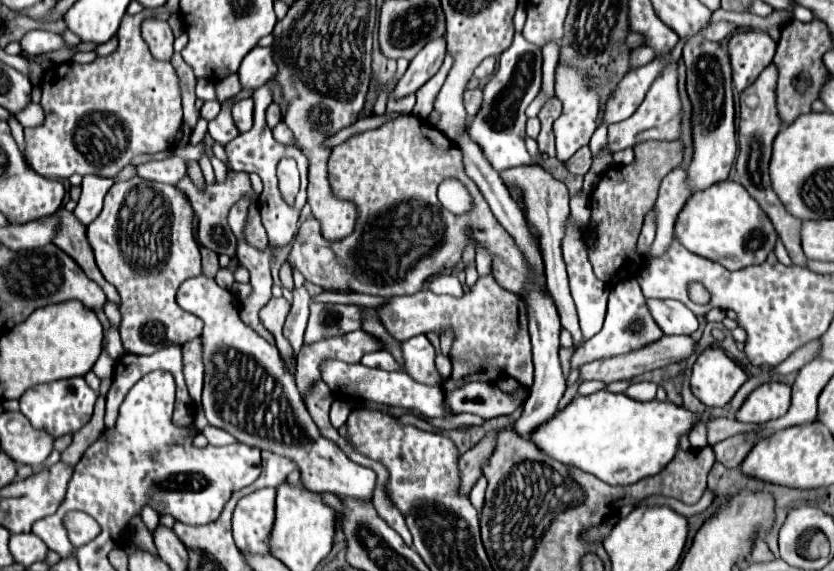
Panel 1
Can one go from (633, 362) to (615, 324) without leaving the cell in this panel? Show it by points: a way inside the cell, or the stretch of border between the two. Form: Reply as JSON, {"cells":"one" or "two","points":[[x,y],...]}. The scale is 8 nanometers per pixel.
{"cells":"two","points":[[578,369],[579,366],[593,360],[626,355],[627,352],[636,351],[637,348],[645,347],[647,344],[660,340],[663,335]]}

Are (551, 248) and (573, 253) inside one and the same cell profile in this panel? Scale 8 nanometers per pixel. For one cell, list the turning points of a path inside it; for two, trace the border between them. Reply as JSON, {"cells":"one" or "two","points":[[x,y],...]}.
{"cells":"two","points":[[570,217],[566,221],[566,234],[565,239],[562,241],[562,251],[571,296],[577,307],[582,333]]}

